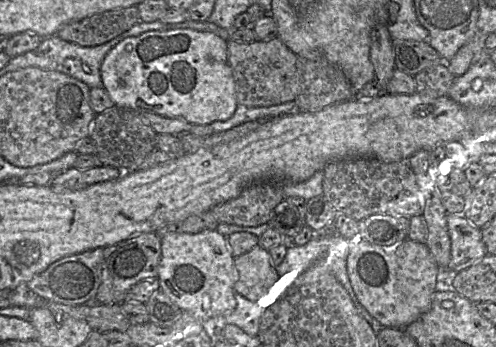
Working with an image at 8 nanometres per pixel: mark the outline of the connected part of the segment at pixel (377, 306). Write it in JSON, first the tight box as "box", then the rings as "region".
{"box":[347,238,439,328],"region":[[[361,238],[349,240],[347,275],[358,302],[379,324],[404,328],[429,306],[439,267],[425,243],[404,238],[390,245],[372,244]]]}

